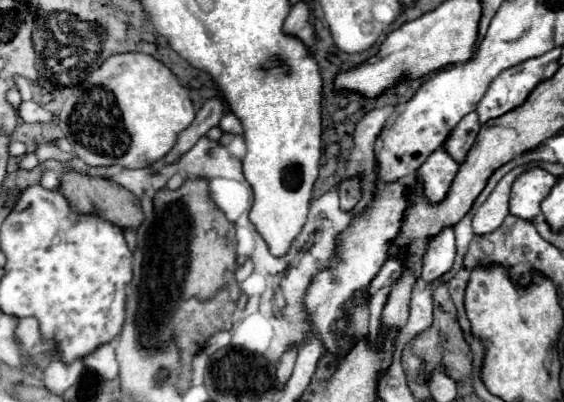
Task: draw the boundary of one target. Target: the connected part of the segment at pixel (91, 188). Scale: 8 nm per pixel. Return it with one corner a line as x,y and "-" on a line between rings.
69,171
69,173
63,173
61,193
69,201
71,211
75,211
79,215
99,215
105,221
109,221
121,229
133,229
133,231
137,231
143,223
143,209
141,209
137,197
133,193
129,193
127,189
107,181
107,179
87,177
87,175
79,175
75,171

